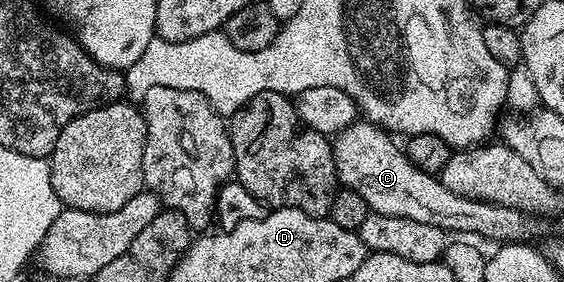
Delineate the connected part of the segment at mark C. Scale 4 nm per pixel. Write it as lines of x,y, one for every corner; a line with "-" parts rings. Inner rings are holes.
356,120
332,139
333,159
340,185
357,192
372,213
403,216
407,220
419,220
419,224
435,224
435,228
453,236
478,234
481,238
490,238
494,244
532,243
533,238
544,232
545,226
541,223
544,221
536,214
448,191
440,177
413,165
404,149
392,140
380,126
374,126
368,120

